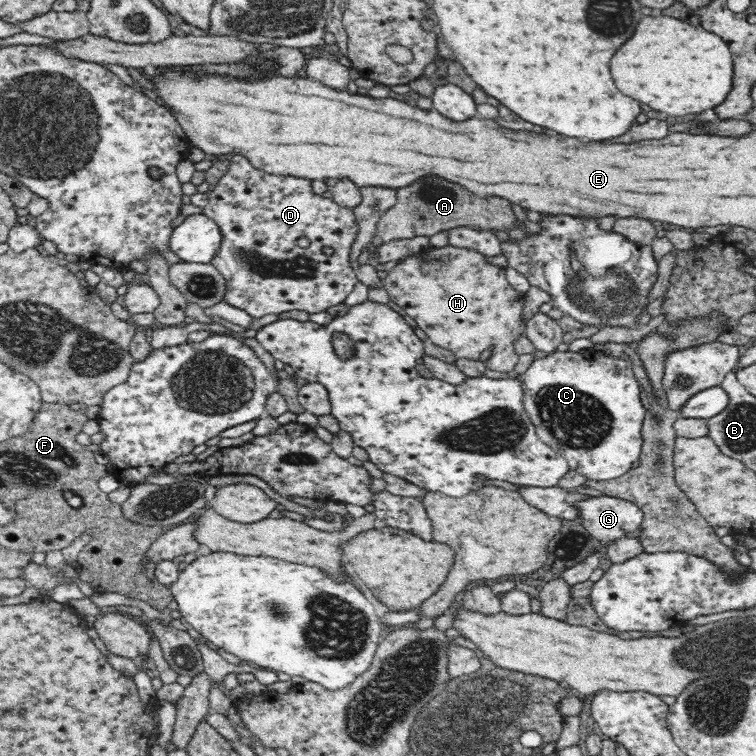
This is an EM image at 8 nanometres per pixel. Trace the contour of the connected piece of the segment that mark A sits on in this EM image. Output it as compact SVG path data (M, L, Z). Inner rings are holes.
M424 176L424 180L416 180L412 186L398 188L396 191L396 204L390 206L377 224L376 234L370 246L378 246L390 240L410 239L418 236L428 236L441 230L454 227L476 226L481 229L497 228L506 230L512 228L516 218L510 208L510 202L498 196L492 198L478 198L466 188L458 184L450 184L446 178L440 176Z

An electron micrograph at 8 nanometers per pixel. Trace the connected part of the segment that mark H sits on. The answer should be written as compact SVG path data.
M449 244L438 249L424 249L412 258L400 262L394 269L388 271L382 280L382 286L391 304L412 324L423 330L436 346L452 351L457 358L468 358L468 360L480 360L480 354L493 346L491 356L484 361L486 368L512 374L519 362L519 355L514 350L512 342L524 333L522 304L525 294L514 290L504 273L505 268L488 264L478 251Z

